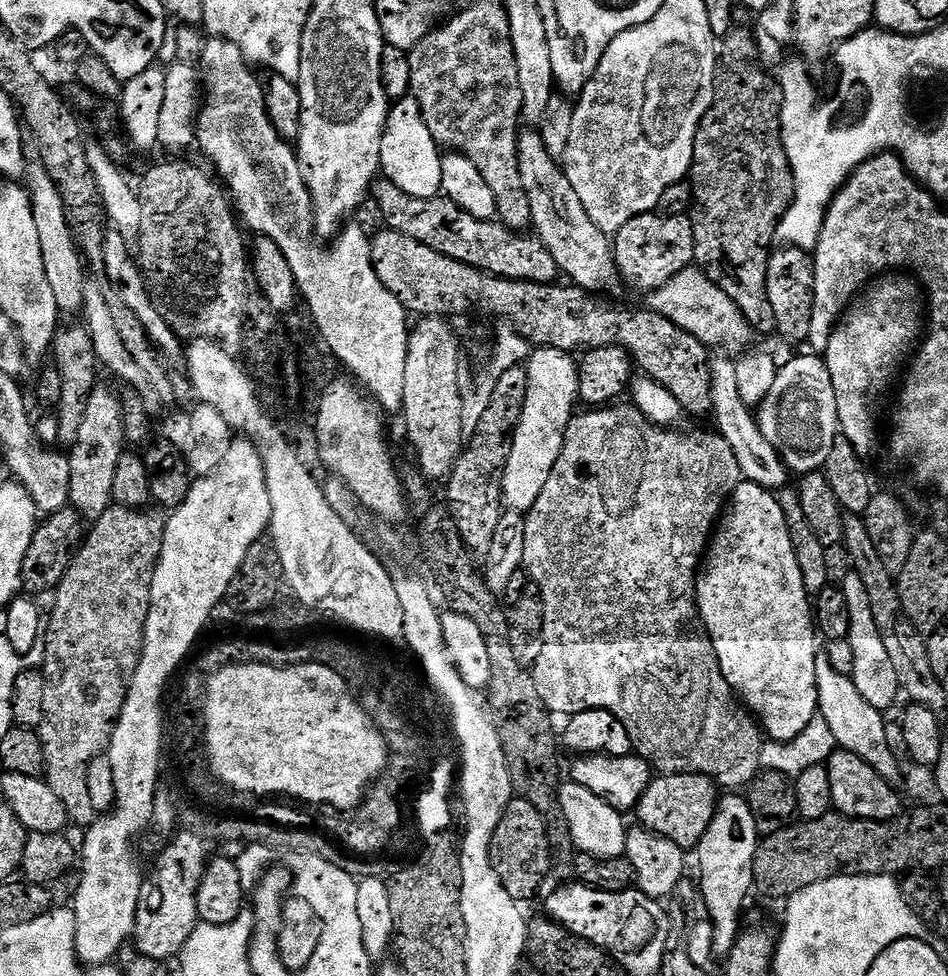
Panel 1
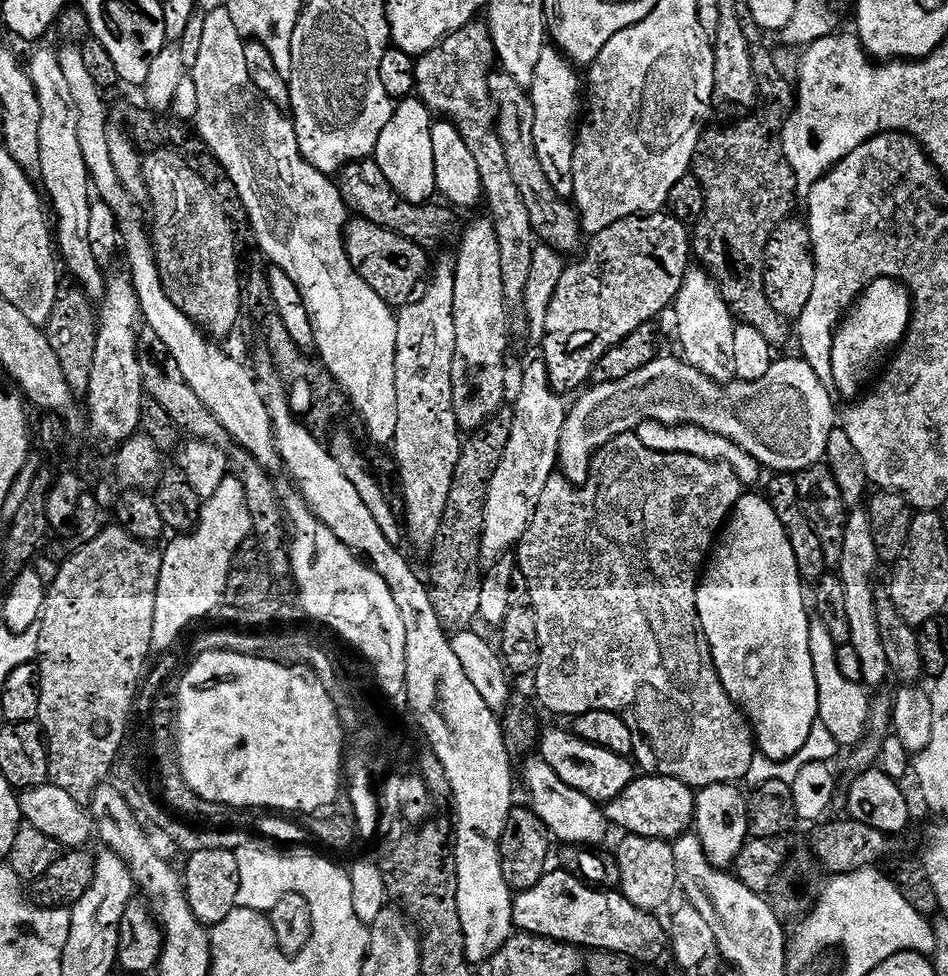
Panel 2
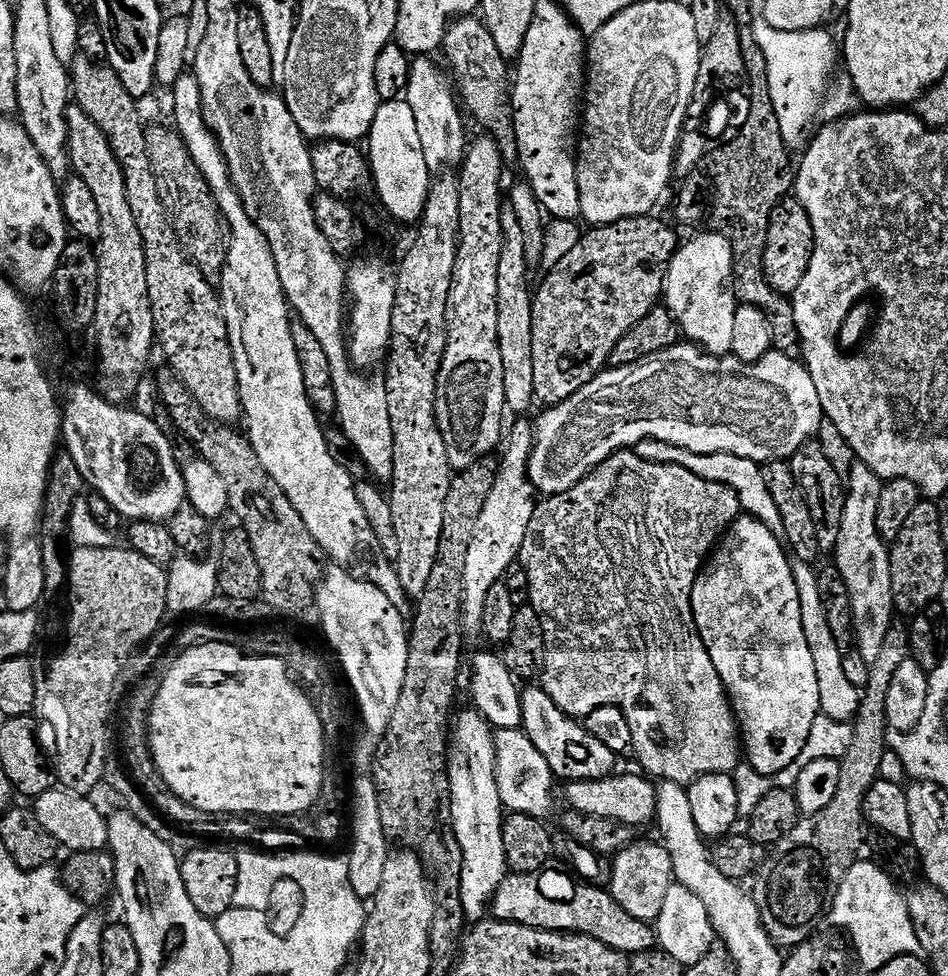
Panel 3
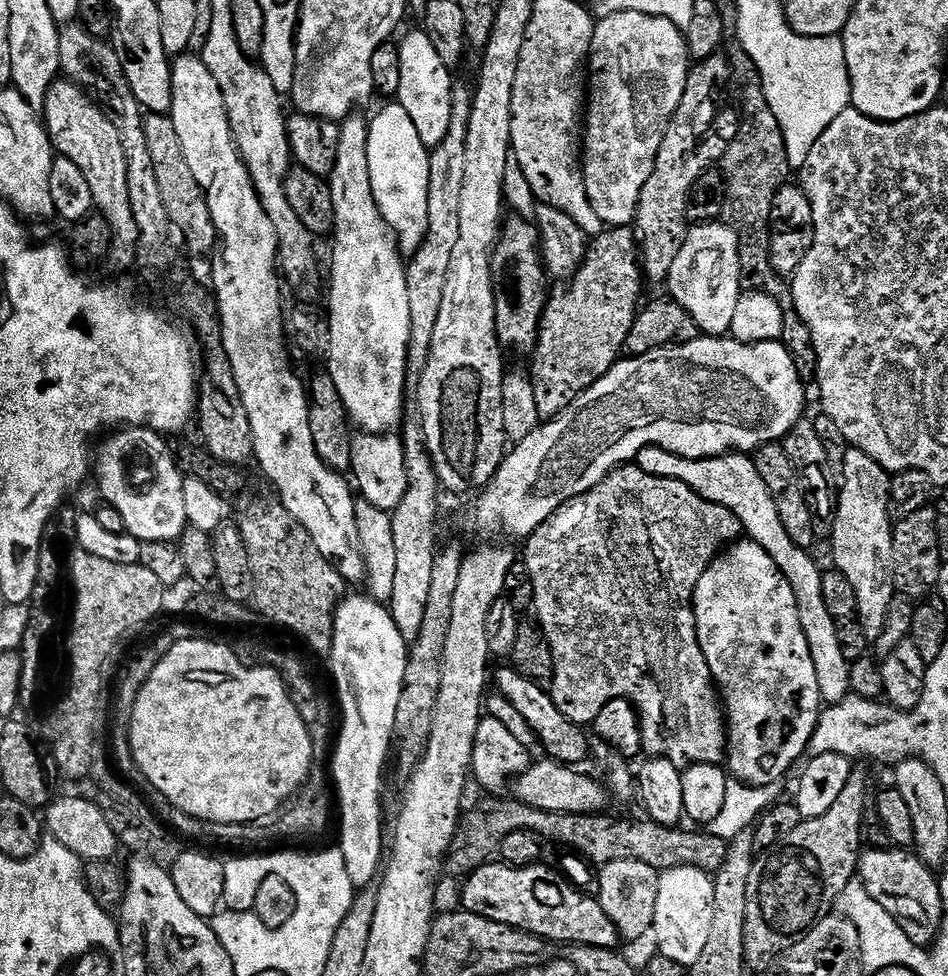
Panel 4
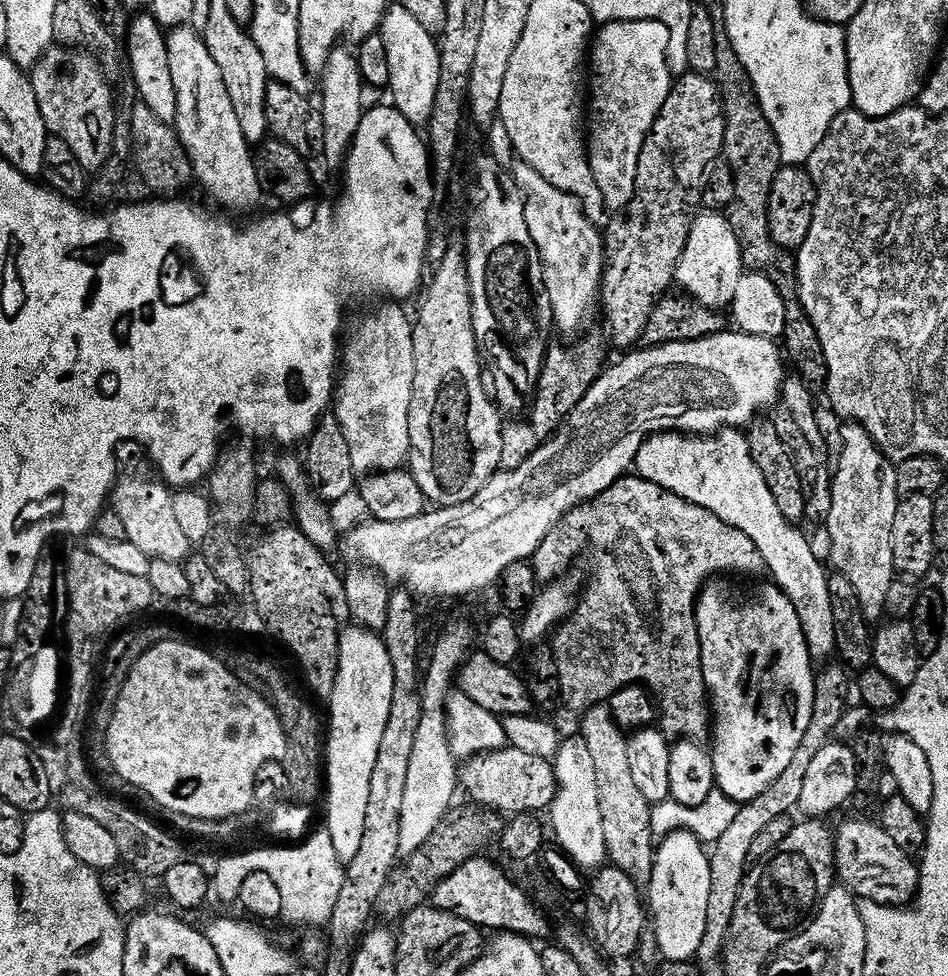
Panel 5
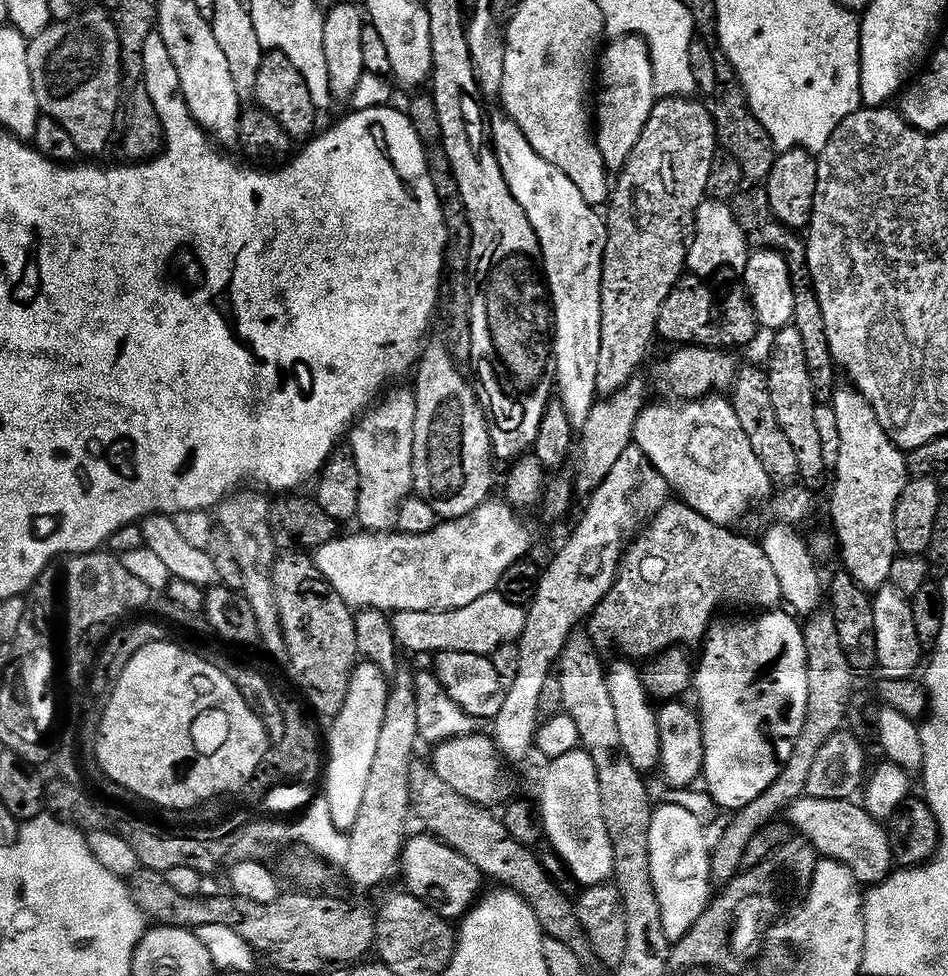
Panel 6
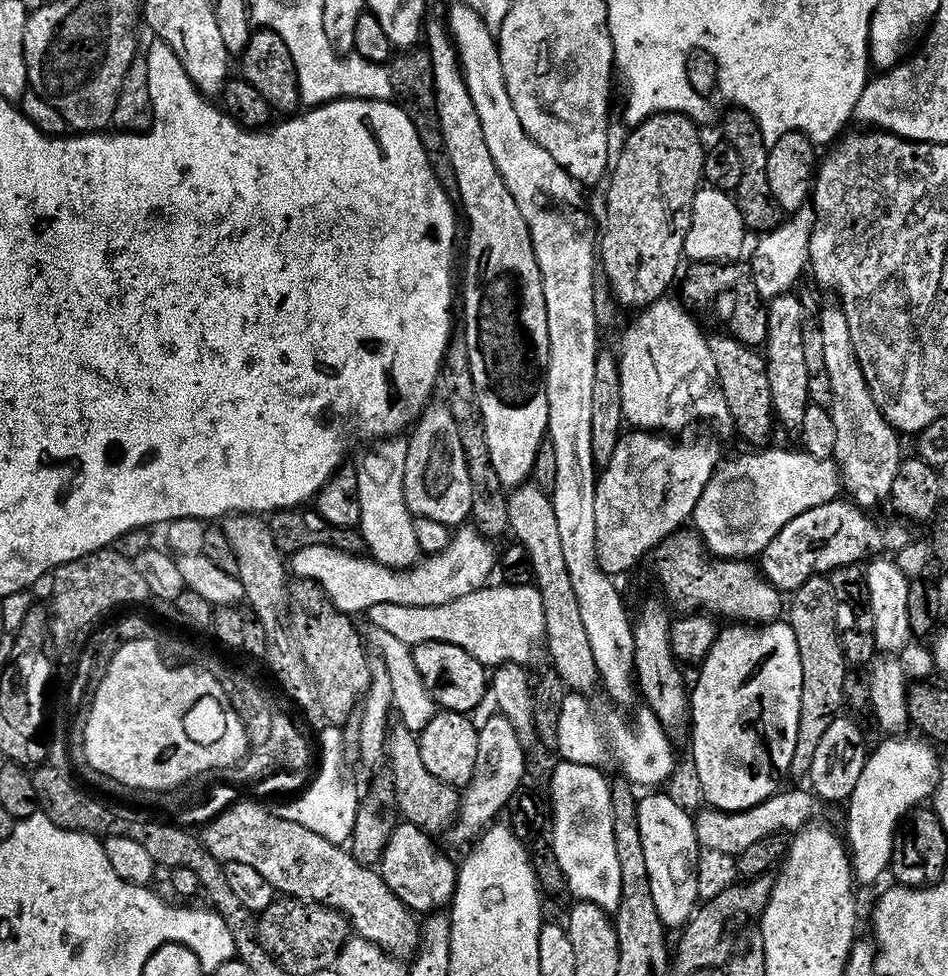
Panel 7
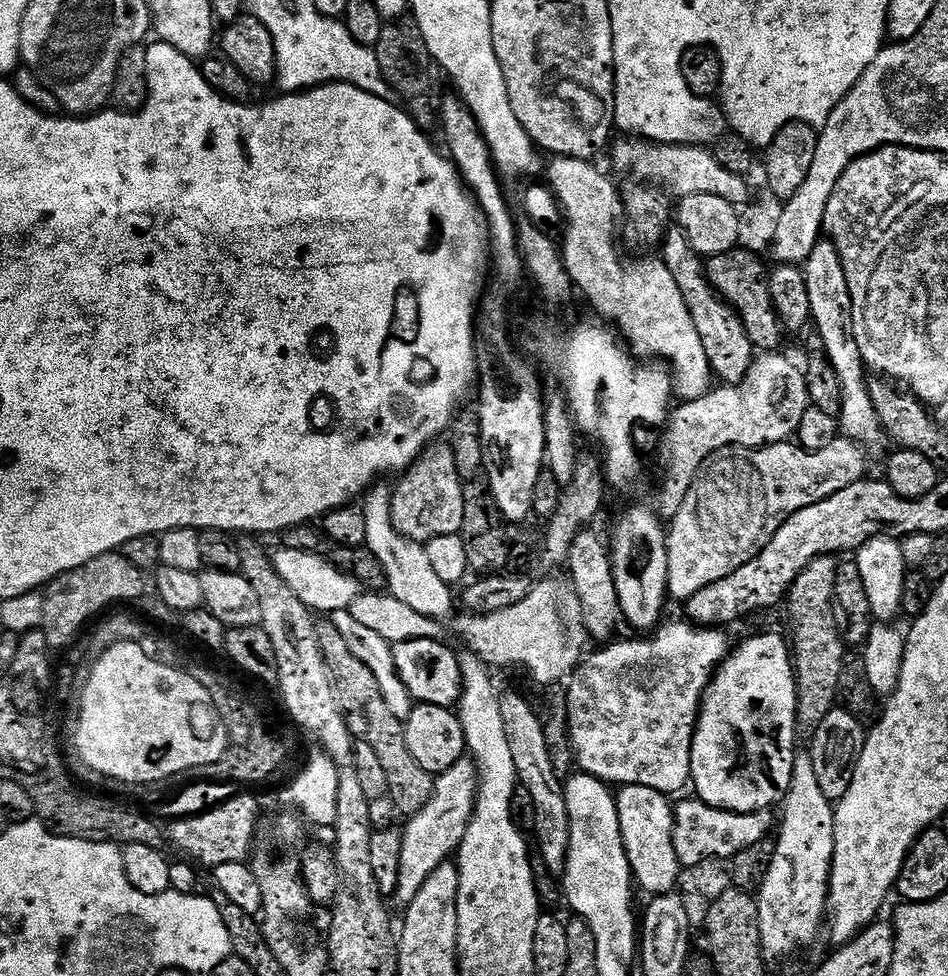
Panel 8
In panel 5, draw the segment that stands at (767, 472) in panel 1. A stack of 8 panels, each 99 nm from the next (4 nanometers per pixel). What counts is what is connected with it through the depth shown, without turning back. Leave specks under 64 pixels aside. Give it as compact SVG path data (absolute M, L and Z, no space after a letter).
M697 215L692 221L688 241L676 267L675 283L681 284L684 287L681 289L702 306L724 310L734 302L738 282L744 277L746 269L742 262L738 238L734 238L734 230L728 224L727 215L703 215Z

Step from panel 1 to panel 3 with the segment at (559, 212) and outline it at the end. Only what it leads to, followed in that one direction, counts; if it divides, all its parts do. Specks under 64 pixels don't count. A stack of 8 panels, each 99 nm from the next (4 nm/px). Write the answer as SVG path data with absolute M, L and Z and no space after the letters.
M471 15L453 20L448 26L448 33L442 45L443 52L448 59L447 67L450 72L452 67L451 75L458 89L459 99L466 108L468 103L469 113L472 111L480 120L513 115L514 109L510 103L510 64L498 50L498 42L490 38L490 30L485 26L483 19Z

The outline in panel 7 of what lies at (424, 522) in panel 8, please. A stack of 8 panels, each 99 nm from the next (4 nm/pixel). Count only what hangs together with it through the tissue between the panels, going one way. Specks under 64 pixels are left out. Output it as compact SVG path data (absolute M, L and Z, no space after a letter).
M436 402L429 406L411 429L404 497L413 517L438 522L446 528L455 529L471 517L472 487L470 470L466 466L466 450L462 450L458 422L454 422L454 414L450 414L443 403Z

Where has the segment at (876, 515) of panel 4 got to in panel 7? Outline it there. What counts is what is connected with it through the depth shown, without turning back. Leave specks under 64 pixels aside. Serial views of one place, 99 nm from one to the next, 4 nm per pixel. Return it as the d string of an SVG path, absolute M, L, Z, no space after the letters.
M839 306L825 307L818 319L822 330L822 343L826 353L826 374L830 389L830 413L837 431L837 448L834 457L842 477L842 488L855 503L865 510L873 510L880 503L887 501L894 490L894 478L898 478L898 470L902 453L900 440L895 428L886 422L882 410L874 402L874 394L862 374L862 366L858 362L858 354L854 350L854 340L850 338L850 324L846 322L844 309Z

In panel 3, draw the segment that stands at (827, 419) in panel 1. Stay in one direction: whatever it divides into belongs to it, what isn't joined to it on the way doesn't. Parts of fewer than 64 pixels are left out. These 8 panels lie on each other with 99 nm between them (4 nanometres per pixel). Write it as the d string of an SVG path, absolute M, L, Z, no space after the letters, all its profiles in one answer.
M681 342L675 344L673 348L668 348L665 352L659 352L656 356L648 357L641 364L631 364L621 368L609 367L599 376L594 377L586 386L582 386L582 390L574 393L569 400L551 405L547 410L544 410L544 413L540 416L540 428L538 424L538 431L534 436L534 447L532 458L528 461L528 470L533 489L541 497L547 498L570 490L575 484L586 479L599 464L606 462L606 458L610 458L616 452L635 449L636 445L641 444L643 440L666 442L694 454L734 454L738 458L755 460L757 464L763 466L769 464L772 460L791 461L793 454L817 435L820 424L824 420L822 402L818 402L818 390L814 386L814 378L810 378L807 368L800 360L791 360L786 358L786 354L773 350L767 352L758 362L747 364L738 359L737 356L731 354L725 357L711 356L709 352L696 347L691 342Z

